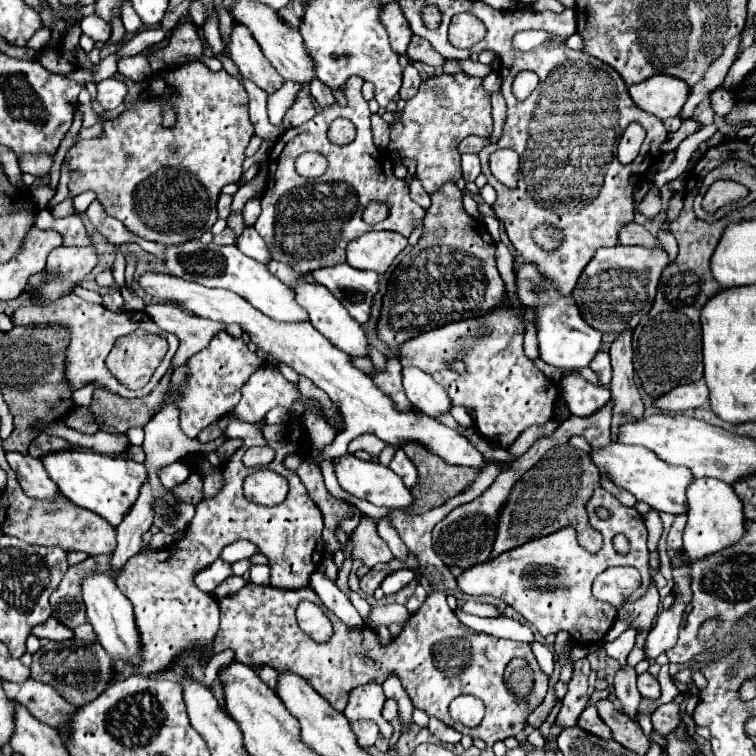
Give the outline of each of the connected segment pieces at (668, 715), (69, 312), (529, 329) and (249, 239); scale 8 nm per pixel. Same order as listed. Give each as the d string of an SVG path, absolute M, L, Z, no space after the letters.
M668 703L656 709L656 713L652 715L652 725L660 735L668 735L672 733L672 729L678 727L678 723L682 721L680 717L680 705L678 703Z
M74 291L66 293L62 299L58 299L54 305L46 305L46 307L40 307L40 305L22 305L16 313L14 313L14 323L20 325L20 323L66 323L68 325L68 331L72 335L70 339L70 345L68 345L68 351L66 351L66 377L70 381L70 387L72 389L82 389L86 385L94 385L96 383L104 383L108 389L114 389L116 393L120 391L126 391L122 385L118 385L118 381L114 379L114 375L108 371L104 359L106 355L110 353L114 341L122 335L128 335L136 329L146 329L148 333L158 333L162 335L170 347L168 347L168 353L164 357L164 361L160 363L158 369L168 369L170 361L172 361L172 355L174 351L178 349L178 337L172 335L172 333L166 333L166 331L160 331L160 327L146 315L146 313L138 313L138 311L124 311L124 313L112 313L108 309L104 309L102 305L96 305L96 303L88 303L84 299L80 299Z
M527 321L525 325L526 333L523 342L524 353L530 360L534 360L539 358L536 330L534 326L531 323L528 323Z
M246 227L246 229L244 229L244 233L242 233L240 241L238 241L238 249L240 249L244 255L256 259L256 261L262 263L262 265L268 265L268 263L272 261L272 255L270 255L270 251L268 251L264 239L258 235L258 231L256 231L254 227Z

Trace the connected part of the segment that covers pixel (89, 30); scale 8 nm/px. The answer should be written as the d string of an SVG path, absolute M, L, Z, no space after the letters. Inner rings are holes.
M98 15L84 17L82 23L80 23L80 27L82 27L84 35L92 37L94 41L102 41L102 43L106 43L110 39L110 33L112 33L110 23L106 23L104 19L100 19Z

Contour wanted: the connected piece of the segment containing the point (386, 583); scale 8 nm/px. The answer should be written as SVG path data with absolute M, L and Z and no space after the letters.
M412 569L392 571L392 573L382 581L382 591L384 591L386 595L392 595L392 593L400 591L402 587L406 587L412 579L414 579L414 571L412 571Z

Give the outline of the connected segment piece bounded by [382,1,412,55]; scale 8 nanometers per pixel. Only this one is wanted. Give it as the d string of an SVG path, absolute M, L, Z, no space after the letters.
M396 1L386 5L386 19L382 23L386 23L386 31L390 35L392 49L398 55L404 55L406 47L408 47L408 43L412 39L412 31L410 31L410 25L406 23L406 17L402 15L402 9L400 9L400 5Z

